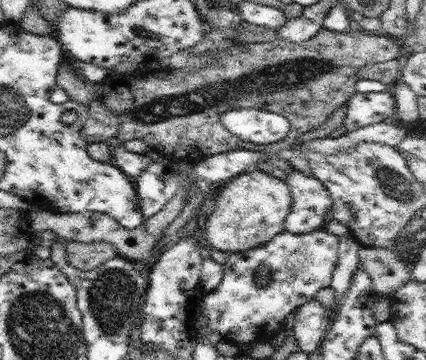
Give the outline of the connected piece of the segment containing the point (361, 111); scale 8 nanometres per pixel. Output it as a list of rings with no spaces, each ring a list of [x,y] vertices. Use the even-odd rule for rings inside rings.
[[[387,91],[353,93],[347,105],[343,126],[346,132],[384,121],[395,111],[395,98]]]

